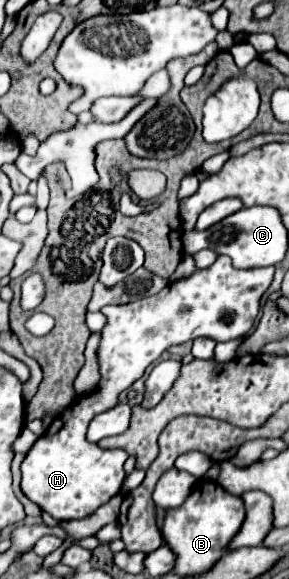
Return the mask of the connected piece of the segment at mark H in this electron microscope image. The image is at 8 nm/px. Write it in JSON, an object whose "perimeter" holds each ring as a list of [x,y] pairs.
{"perimeter":[[[219,255],[217,261],[207,267],[199,269],[193,275],[171,281],[167,287],[163,287],[159,293],[151,297],[143,297],[137,301],[131,301],[127,305],[107,305],[101,309],[101,313],[107,317],[105,327],[101,329],[101,341],[99,341],[99,373],[101,379],[97,383],[97,389],[93,393],[77,395],[75,401],[57,415],[57,419],[51,421],[47,431],[37,439],[37,443],[29,449],[27,457],[21,463],[21,491],[27,499],[37,503],[43,511],[47,511],[57,521],[69,521],[69,519],[83,519],[91,515],[97,507],[107,503],[111,497],[115,497],[121,489],[121,483],[125,479],[123,463],[129,457],[123,449],[101,449],[98,444],[89,443],[85,439],[85,431],[89,421],[119,403],[119,393],[129,389],[143,373],[145,369],[161,357],[161,353],[173,345],[183,345],[187,341],[193,341],[197,337],[209,337],[213,341],[231,341],[237,337],[247,335],[253,325],[255,317],[261,309],[261,297],[267,291],[267,287],[273,281],[273,267],[259,267],[259,269],[235,269],[231,265],[231,259],[225,255]]]}

